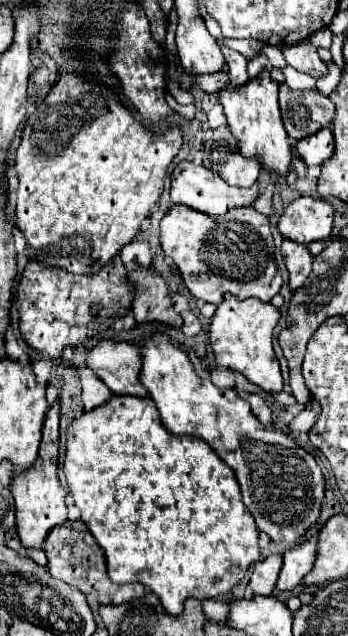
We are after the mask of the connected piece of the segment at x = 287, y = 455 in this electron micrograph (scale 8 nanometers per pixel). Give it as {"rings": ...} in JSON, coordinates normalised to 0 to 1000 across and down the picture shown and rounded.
{"rings":[[[468,522],[440,525],[428,535],[411,535],[399,547],[405,560],[405,588],[399,597],[434,619],[440,632],[451,635],[463,664],[486,679],[497,682],[537,682],[566,686],[606,698],[606,704],[647,723],[687,755],[693,774],[698,774],[698,792],[727,808],[739,830],[767,836],[784,852],[825,852],[848,855],[917,814],[928,774],[934,774],[934,755],[922,745],[922,736],[911,733],[905,720],[848,698],[842,689],[830,689],[819,679],[807,679],[796,670],[767,673],[756,670],[721,648],[716,632],[698,629],[670,610],[624,610],[606,601],[601,582],[578,575],[578,566],[555,550],[537,550],[520,541],[497,541],[491,531]]]}

